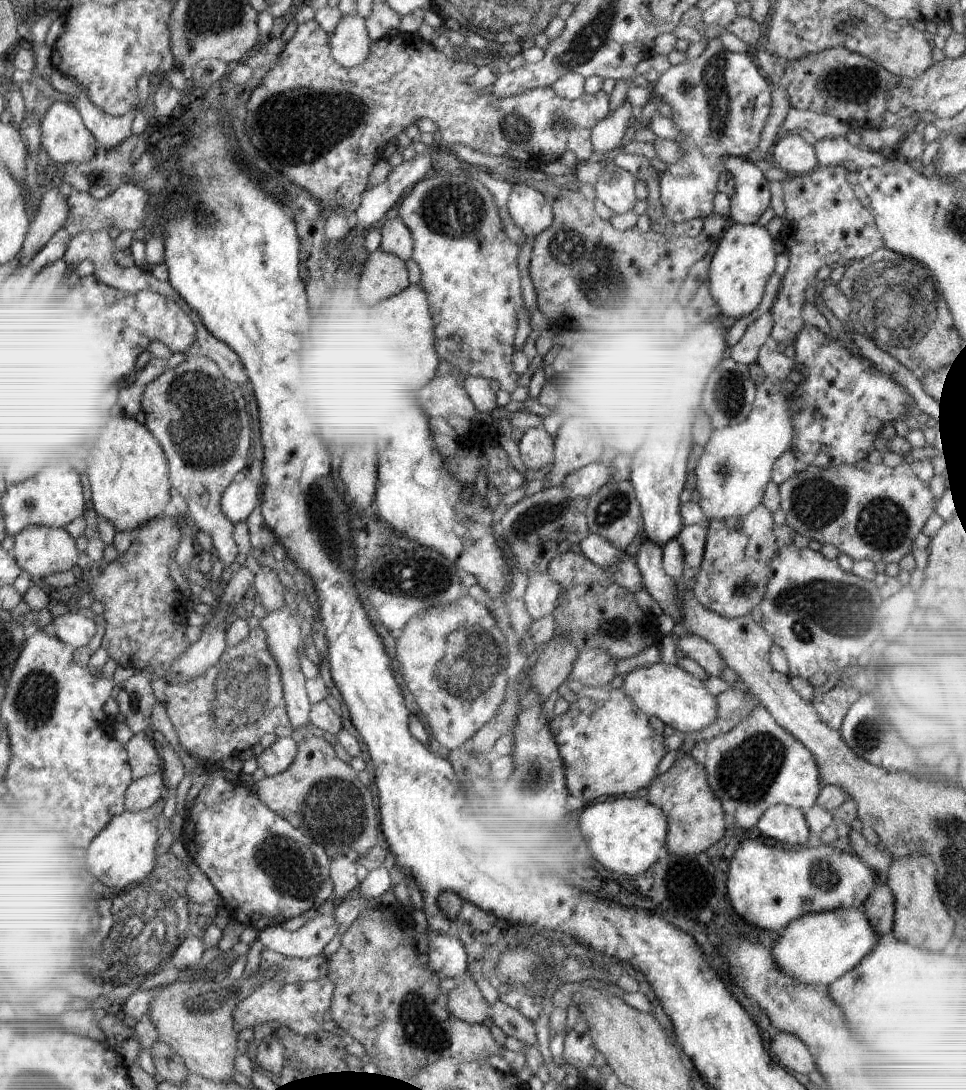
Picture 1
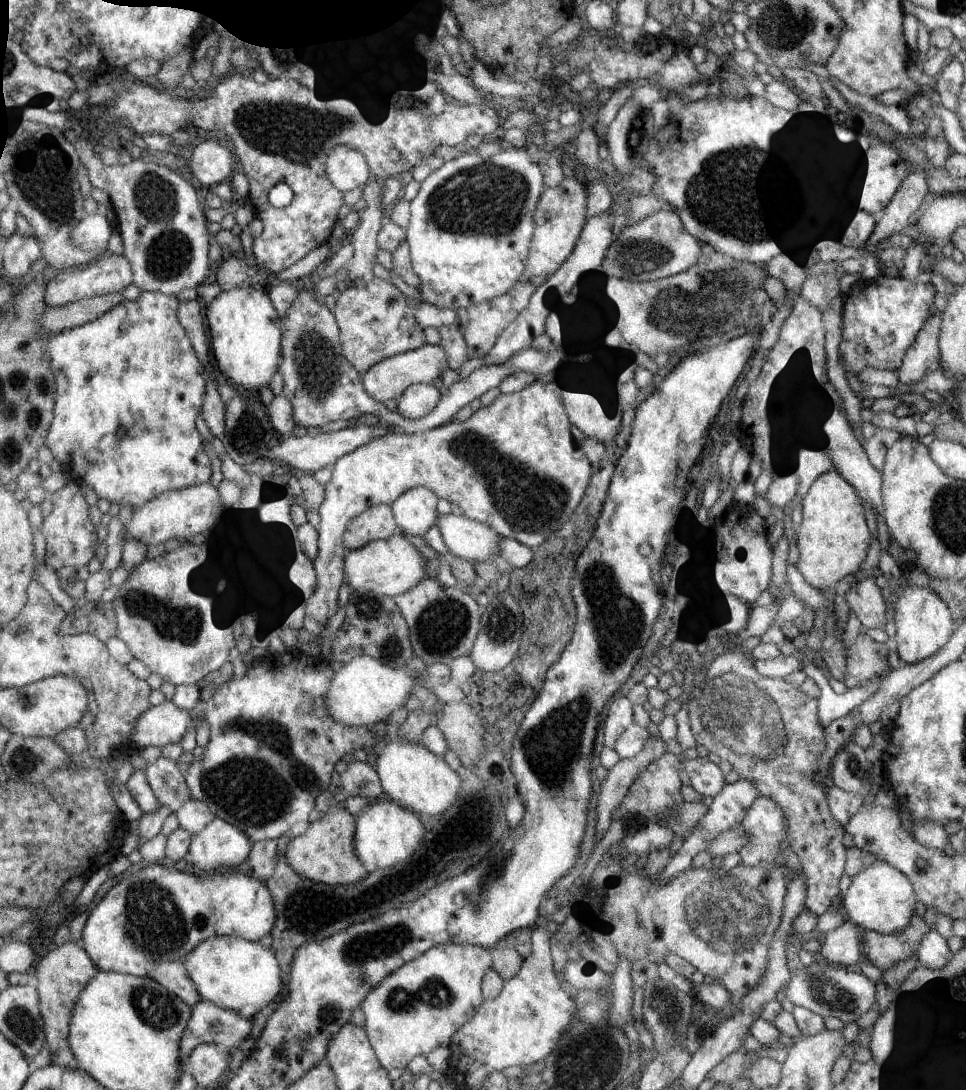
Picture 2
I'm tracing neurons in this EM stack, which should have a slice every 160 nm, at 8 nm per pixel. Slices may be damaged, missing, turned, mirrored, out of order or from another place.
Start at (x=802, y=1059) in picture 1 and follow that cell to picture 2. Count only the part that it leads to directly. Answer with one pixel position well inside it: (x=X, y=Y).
(x=206, y=1064)

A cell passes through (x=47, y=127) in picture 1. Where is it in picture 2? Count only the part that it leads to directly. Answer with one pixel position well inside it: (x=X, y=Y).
(x=880, y=171)

